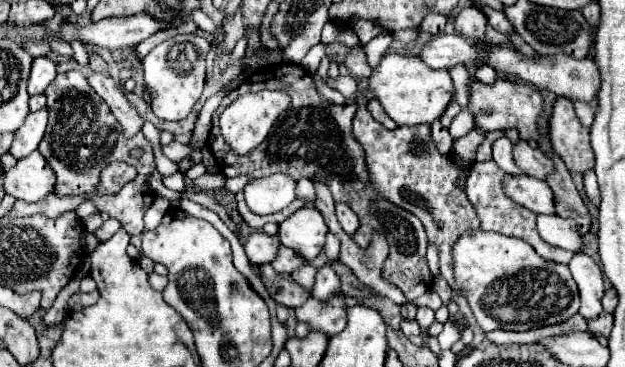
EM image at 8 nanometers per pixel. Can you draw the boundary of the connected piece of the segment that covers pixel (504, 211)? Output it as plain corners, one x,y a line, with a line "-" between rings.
483,161
483,163
475,163
471,169
471,175
467,179
467,197
473,203
473,207
477,207
477,215
481,219
481,229
483,231
495,231
501,235
509,235
509,237
517,237
527,241
543,259
547,261
555,261
555,263
569,263
573,257
573,251
561,249
561,247
553,247
549,243
545,243
535,227
535,213
531,213
529,209
513,203
503,191
501,191
501,175
505,175
505,171
501,171
497,167
495,161

